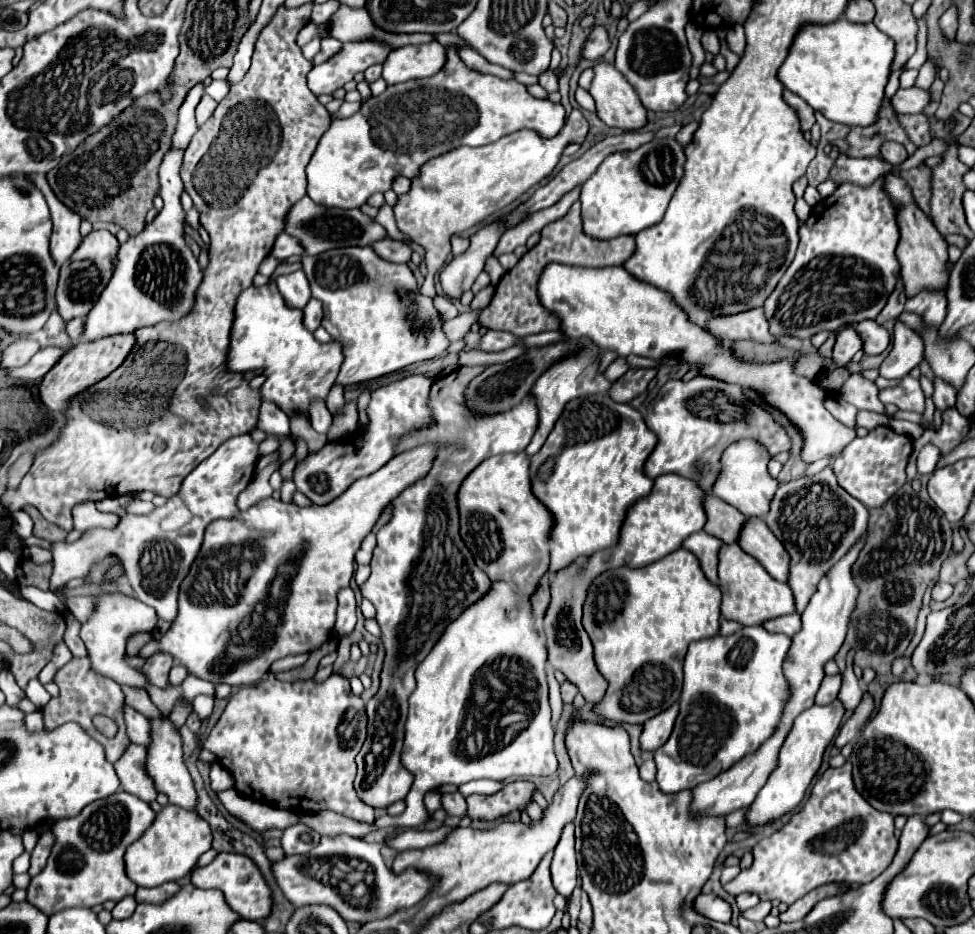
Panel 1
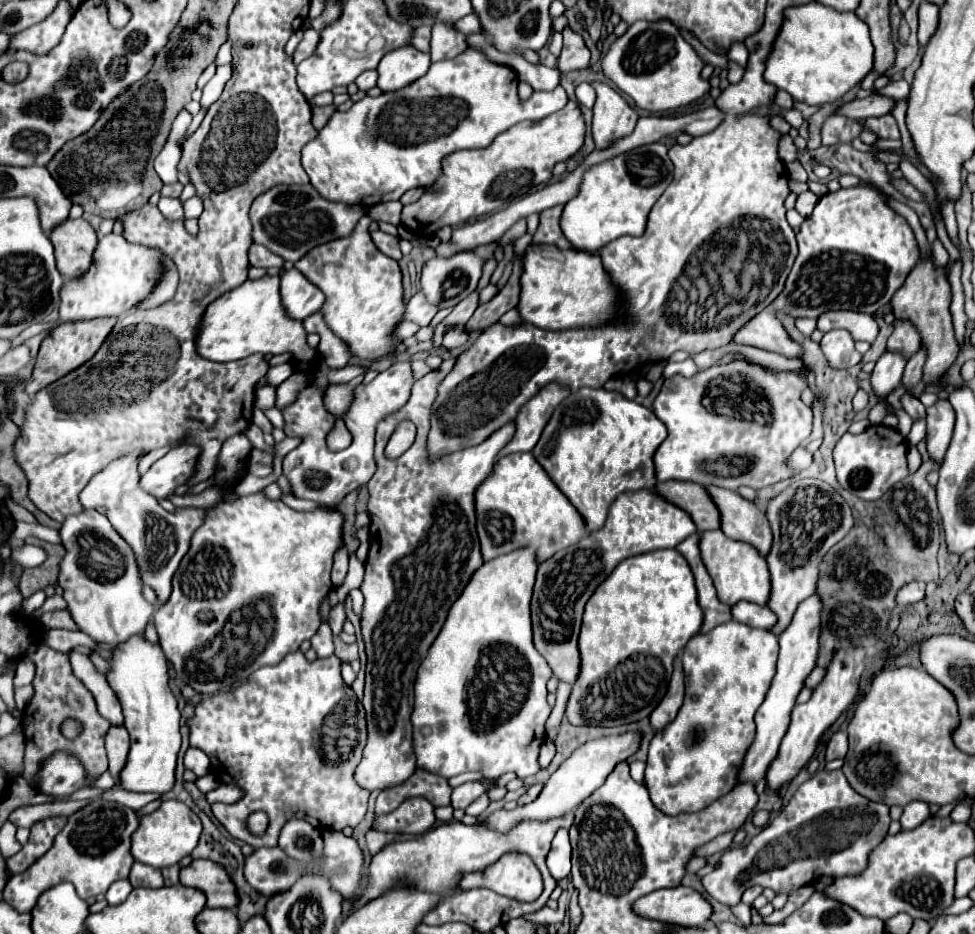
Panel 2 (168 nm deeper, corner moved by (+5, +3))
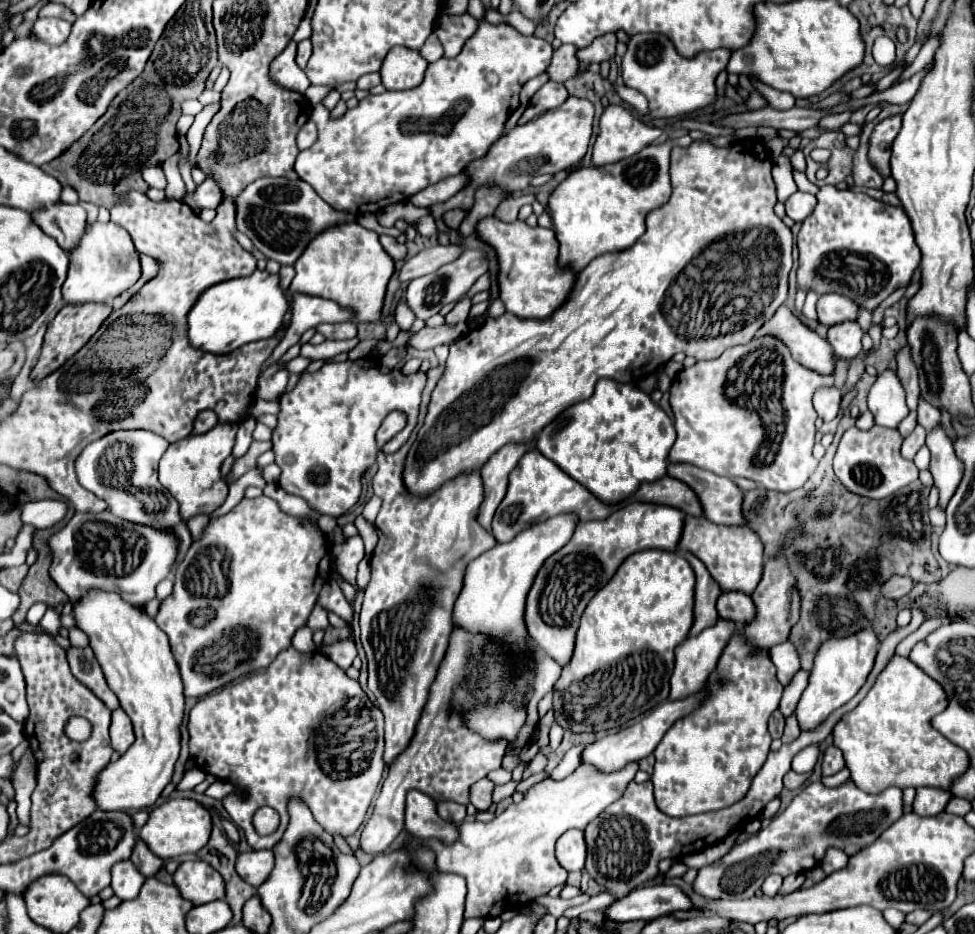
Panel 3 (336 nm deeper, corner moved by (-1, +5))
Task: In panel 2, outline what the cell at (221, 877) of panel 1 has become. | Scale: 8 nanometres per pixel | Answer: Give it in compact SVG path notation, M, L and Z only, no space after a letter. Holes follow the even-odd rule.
M196 859L180 871L180 883L202 889L206 893L206 907L236 909L240 903L238 889L232 883L224 865L210 859Z

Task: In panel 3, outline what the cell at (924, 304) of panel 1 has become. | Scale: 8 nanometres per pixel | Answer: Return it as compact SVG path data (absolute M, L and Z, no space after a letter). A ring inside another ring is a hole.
M904 347L900 353L898 353L898 377L900 377L900 383L906 391L906 403L908 403L908 409L910 411L916 411L918 409L918 397L920 397L920 389L918 389L918 369L914 369L914 363L910 363L910 351L908 347Z

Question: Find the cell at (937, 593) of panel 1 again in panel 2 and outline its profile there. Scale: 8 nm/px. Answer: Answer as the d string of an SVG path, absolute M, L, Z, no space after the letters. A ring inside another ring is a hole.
M912 581L908 585L904 585L900 589L900 595L896 597L900 605L910 605L910 603L918 603L924 599L924 591L926 591L926 583L922 581Z

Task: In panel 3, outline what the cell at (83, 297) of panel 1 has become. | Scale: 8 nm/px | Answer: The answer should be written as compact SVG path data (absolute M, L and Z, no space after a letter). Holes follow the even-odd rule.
M54 203L50 207L40 207L30 211L34 223L62 249L72 249L82 231L86 229L86 211L80 205Z

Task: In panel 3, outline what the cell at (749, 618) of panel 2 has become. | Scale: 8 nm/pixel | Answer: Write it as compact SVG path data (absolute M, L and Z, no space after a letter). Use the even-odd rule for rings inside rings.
M722 591L716 601L718 615L724 619L732 619L738 625L746 623L754 617L754 603L748 595L740 591Z

